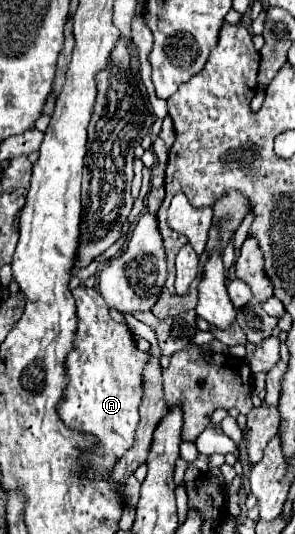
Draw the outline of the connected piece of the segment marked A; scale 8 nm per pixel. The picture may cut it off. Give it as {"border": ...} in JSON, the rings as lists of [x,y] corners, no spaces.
{"border":[[[77,286],[73,298],[77,306],[77,332],[73,348],[65,358],[67,386],[57,404],[57,414],[67,428],[97,436],[99,452],[85,456],[93,468],[89,478],[95,478],[99,472],[111,470],[133,446],[139,424],[139,402],[143,396],[141,372],[149,356],[135,346],[127,324],[119,324],[109,316],[109,308],[95,288]]]}

